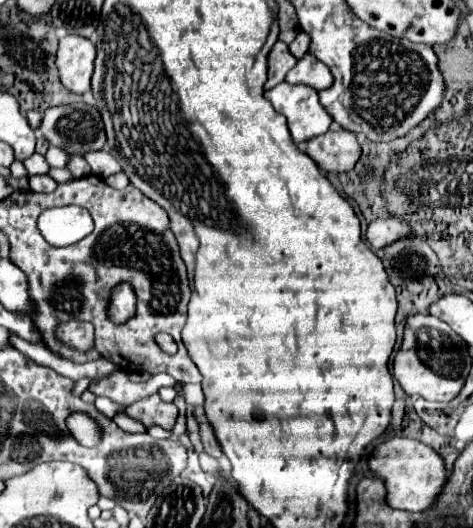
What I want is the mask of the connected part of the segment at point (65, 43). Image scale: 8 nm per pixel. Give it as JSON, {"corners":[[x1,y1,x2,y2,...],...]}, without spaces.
{"corners":[[66,35,60,39,56,65,66,89,82,95,90,89,90,77,96,59,96,45,82,35]]}

